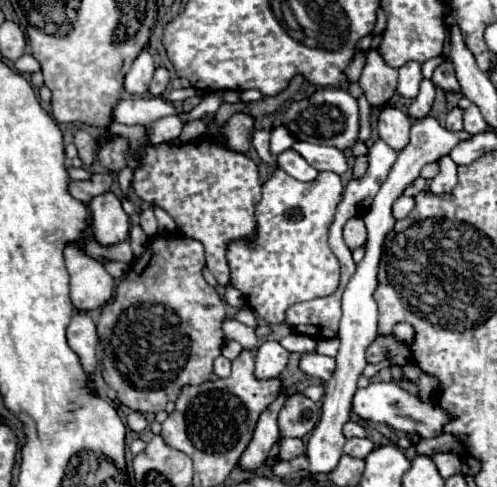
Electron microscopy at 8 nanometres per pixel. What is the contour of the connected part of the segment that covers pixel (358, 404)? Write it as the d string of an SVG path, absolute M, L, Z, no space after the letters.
M370 383L368 387L362 387L354 395L354 409L360 419L364 421L376 421L386 423L398 431L404 433L420 433L420 437L436 437L442 435L442 427L448 421L448 415L434 403L422 403L416 395L410 395L396 383Z

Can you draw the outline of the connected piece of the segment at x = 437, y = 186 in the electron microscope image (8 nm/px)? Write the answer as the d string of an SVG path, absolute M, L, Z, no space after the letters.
M444 155L444 157L438 159L438 167L440 167L440 171L438 171L438 175L430 181L430 191L432 191L432 193L448 193L448 191L452 191L454 185L456 185L456 179L458 179L456 167L458 167L458 165L450 159L450 155Z

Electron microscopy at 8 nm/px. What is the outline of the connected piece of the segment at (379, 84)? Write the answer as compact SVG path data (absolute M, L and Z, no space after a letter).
M370 49L358 81L366 93L368 103L372 107L380 107L382 103L388 103L396 91L396 81L398 81L398 71L386 65L386 61L382 61L378 49Z

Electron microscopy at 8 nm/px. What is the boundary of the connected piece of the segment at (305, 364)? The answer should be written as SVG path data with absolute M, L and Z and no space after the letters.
M310 353L310 355L304 355L300 359L300 369L310 375L310 377L316 377L316 379L324 379L328 381L334 373L334 357L326 357L326 355L320 355L320 353Z

